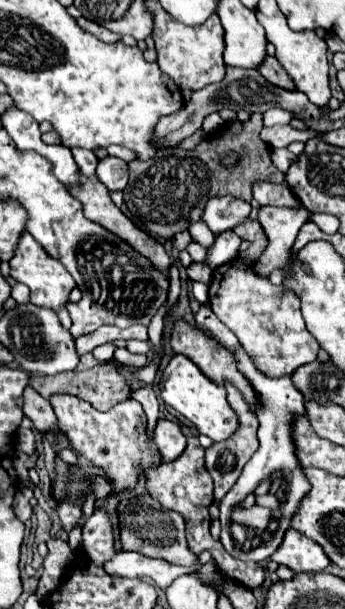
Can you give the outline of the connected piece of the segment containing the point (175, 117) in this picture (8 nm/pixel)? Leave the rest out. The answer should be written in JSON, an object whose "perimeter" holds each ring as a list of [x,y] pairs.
{"perimeter":[[[228,67],[226,69],[226,77],[224,81],[216,83],[216,85],[208,85],[200,91],[194,91],[192,93],[192,99],[182,107],[178,109],[176,113],[172,115],[166,115],[166,117],[160,117],[160,121],[156,123],[156,129],[154,129],[154,145],[158,147],[164,147],[164,149],[172,149],[172,147],[178,147],[180,141],[188,139],[194,131],[198,131],[202,127],[202,121],[206,115],[210,113],[216,113],[220,109],[232,109],[232,111],[240,111],[240,109],[246,109],[250,113],[256,113],[256,111],[268,111],[270,107],[282,107],[282,109],[288,109],[290,113],[294,113],[298,119],[320,119],[322,117],[322,111],[312,105],[308,101],[308,97],[304,97],[304,93],[300,91],[286,91],[286,89],[280,89],[280,87],[274,87],[270,85],[264,77],[260,77],[260,73],[256,73],[254,69],[240,69],[240,67]]]}

